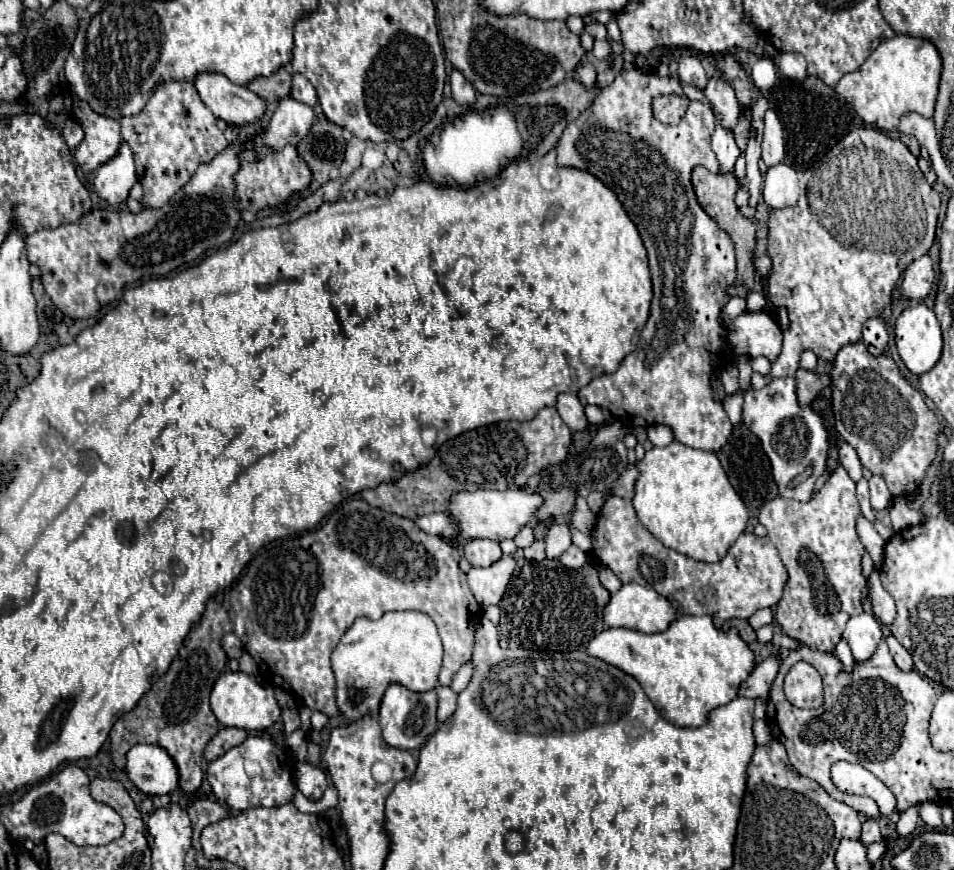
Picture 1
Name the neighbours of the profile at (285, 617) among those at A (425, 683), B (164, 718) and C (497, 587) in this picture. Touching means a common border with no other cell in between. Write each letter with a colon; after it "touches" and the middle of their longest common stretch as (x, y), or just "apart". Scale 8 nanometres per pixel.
A: touches (377, 619)
B: touches (228, 615)
C: touches (472, 592)

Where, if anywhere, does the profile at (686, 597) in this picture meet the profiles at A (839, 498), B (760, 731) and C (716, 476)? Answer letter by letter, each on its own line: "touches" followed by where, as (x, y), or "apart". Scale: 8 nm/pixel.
A: touches (784, 567)
B: apart
C: touches (675, 549)

